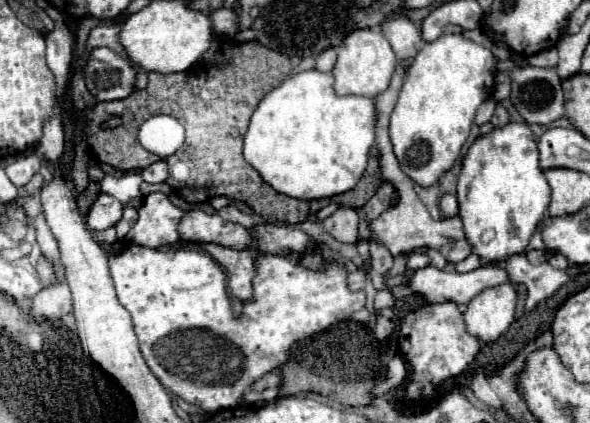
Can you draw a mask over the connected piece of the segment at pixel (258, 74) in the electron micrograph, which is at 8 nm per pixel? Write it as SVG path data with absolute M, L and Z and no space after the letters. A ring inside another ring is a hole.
M216 38L203 55L203 62L195 70L179 74L151 72L145 90L133 90L133 94L125 100L99 102L91 110L87 110L87 134L95 156L101 162L123 172L147 168L153 162L159 162L159 156L147 152L141 146L137 132L143 120L151 118L153 114L169 114L181 120L185 128L185 144L173 156L177 162L183 162L189 168L185 192L183 182L169 178L169 186L177 192L179 198L189 204L199 204L209 202L213 196L227 196L249 204L253 212L265 222L305 222L309 216L309 202L275 192L243 158L243 138L249 126L249 118L261 98L277 88L293 72L293 58L265 48L259 42L229 46L227 40L219 38L214 52L215 45ZM222 54L223 61L220 59ZM111 116L121 116L121 124L117 128L99 130L99 124L109 120Z

